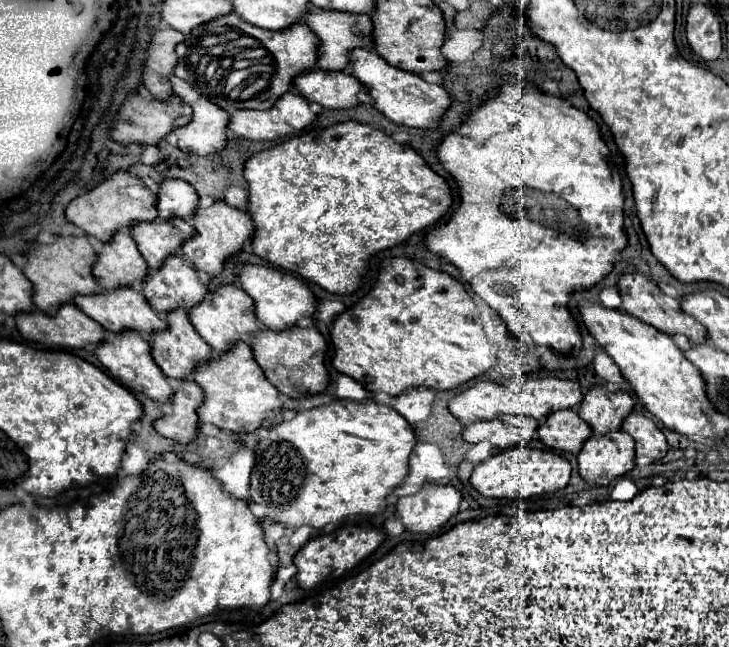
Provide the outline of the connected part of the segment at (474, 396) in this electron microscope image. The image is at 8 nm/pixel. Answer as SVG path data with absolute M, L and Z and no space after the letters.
M478 379L468 389L452 397L448 403L448 409L454 417L458 417L464 423L486 421L504 413L500 409L502 395L504 395L504 389L498 383Z

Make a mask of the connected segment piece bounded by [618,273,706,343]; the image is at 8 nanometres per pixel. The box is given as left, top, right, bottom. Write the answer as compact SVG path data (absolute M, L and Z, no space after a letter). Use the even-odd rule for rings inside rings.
M624 273L620 275L618 279L618 289L620 289L620 295L622 295L622 309L632 315L632 317L638 317L640 321L644 323L650 323L652 327L656 327L658 331L662 333L684 333L692 343L702 343L704 337L706 337L706 331L704 327L690 315L686 315L680 305L676 303L676 299L664 295L656 283L640 273Z

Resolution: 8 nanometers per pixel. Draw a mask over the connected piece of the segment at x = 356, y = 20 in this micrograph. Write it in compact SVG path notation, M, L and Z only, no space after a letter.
M310 9L308 15L304 15L304 23L310 27L314 35L320 39L320 51L316 65L330 71L342 71L348 65L348 51L354 47L372 47L370 41L370 17L368 15L356 15L348 11L332 11L332 9Z

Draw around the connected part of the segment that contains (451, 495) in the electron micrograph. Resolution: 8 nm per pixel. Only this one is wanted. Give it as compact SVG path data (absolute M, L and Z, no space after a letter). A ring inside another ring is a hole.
M424 483L414 495L400 497L396 511L406 529L432 535L458 511L460 501L462 493L454 485Z

